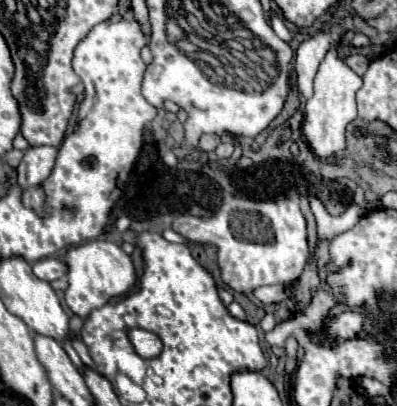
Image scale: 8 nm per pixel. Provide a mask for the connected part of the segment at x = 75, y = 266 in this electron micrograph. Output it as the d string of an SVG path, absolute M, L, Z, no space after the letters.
M88 241L76 249L70 249L64 257L68 263L68 289L64 293L66 305L80 317L88 319L94 309L104 307L112 297L120 297L132 291L136 285L136 267L132 259L110 241Z

